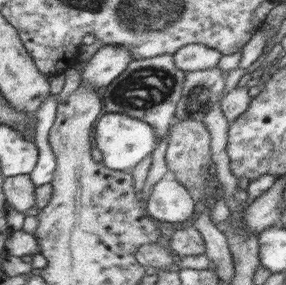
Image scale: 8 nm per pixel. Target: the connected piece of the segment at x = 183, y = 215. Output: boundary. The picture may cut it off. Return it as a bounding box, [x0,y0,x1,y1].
[147,175,195,223]

